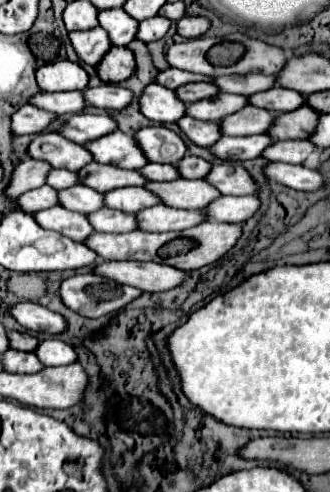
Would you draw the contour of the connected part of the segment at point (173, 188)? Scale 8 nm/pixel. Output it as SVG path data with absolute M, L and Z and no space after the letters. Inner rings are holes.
M177 179L169 183L147 183L147 189L157 193L165 205L169 207L179 207L179 209L205 209L213 199L219 199L221 193L215 187L209 187L205 179L201 181L187 181L187 179Z

